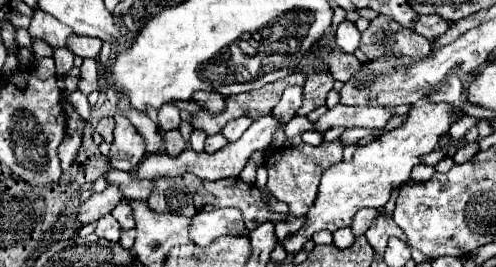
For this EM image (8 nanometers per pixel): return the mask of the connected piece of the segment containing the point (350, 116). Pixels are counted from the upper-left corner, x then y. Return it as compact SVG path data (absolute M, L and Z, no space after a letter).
M337 105L329 109L317 123L315 131L325 133L333 127L363 127L363 129L379 129L387 123L387 119L393 117L393 109L383 109L383 107L347 107L347 105Z

